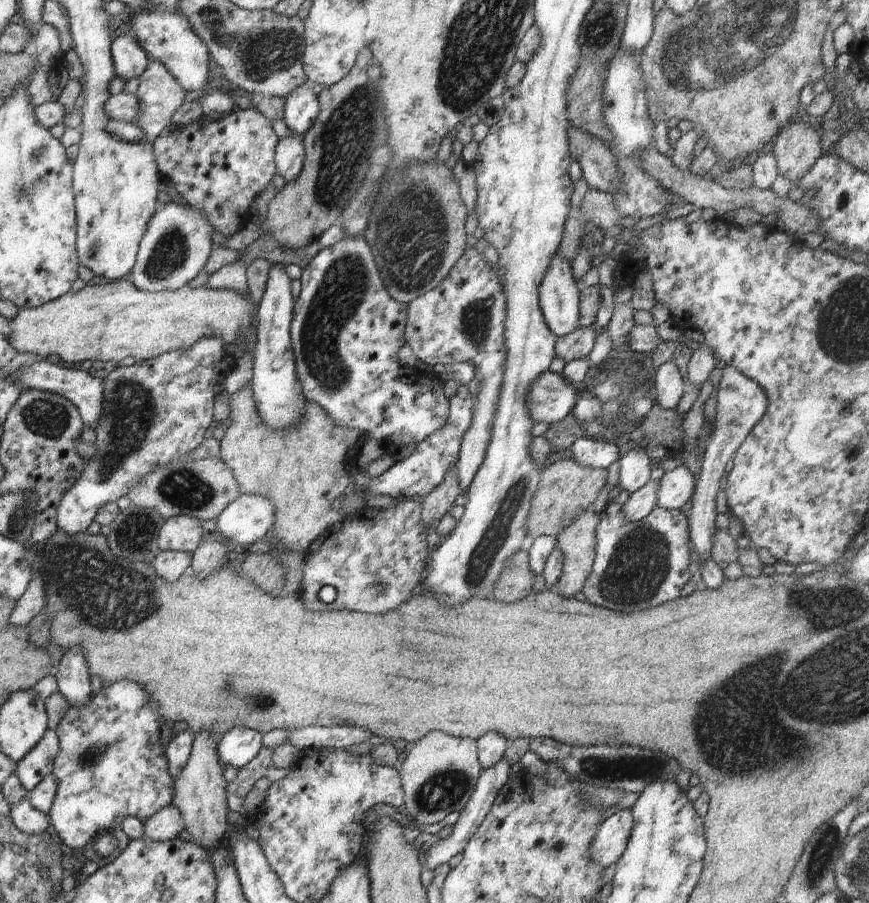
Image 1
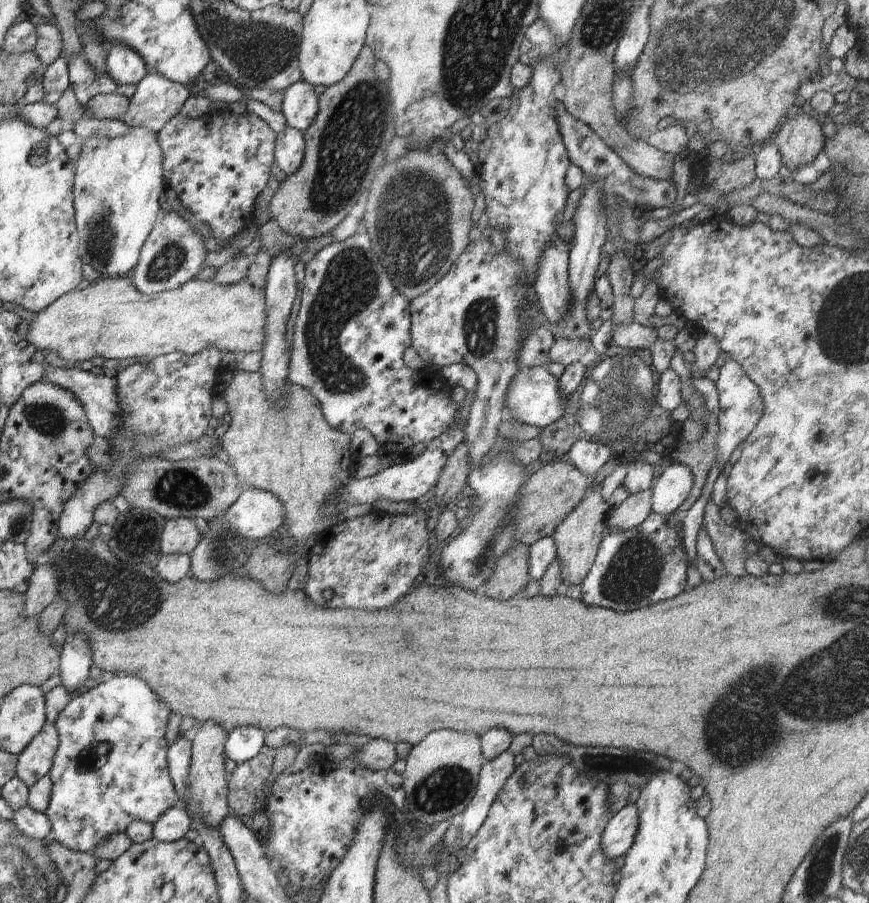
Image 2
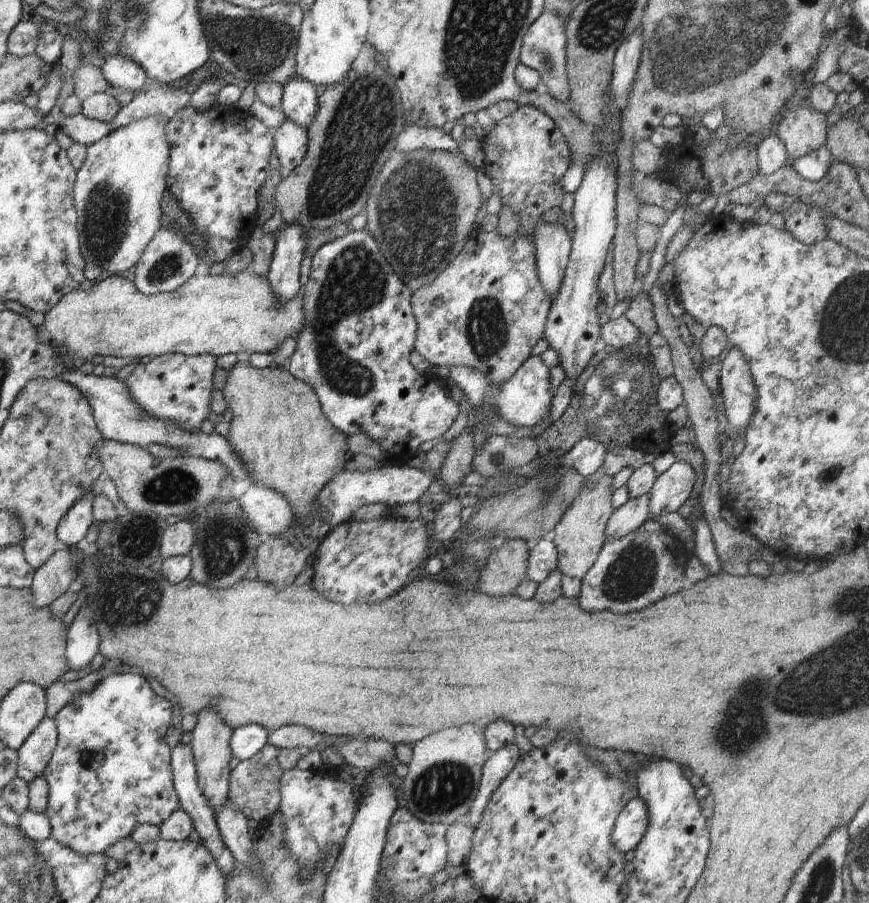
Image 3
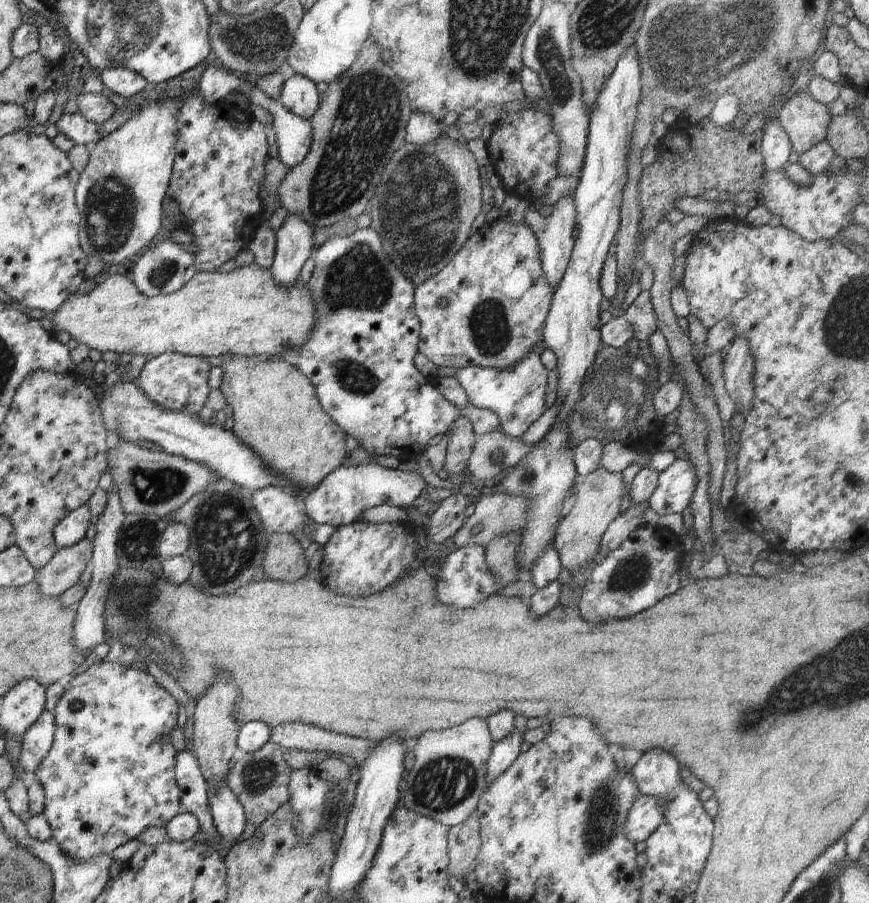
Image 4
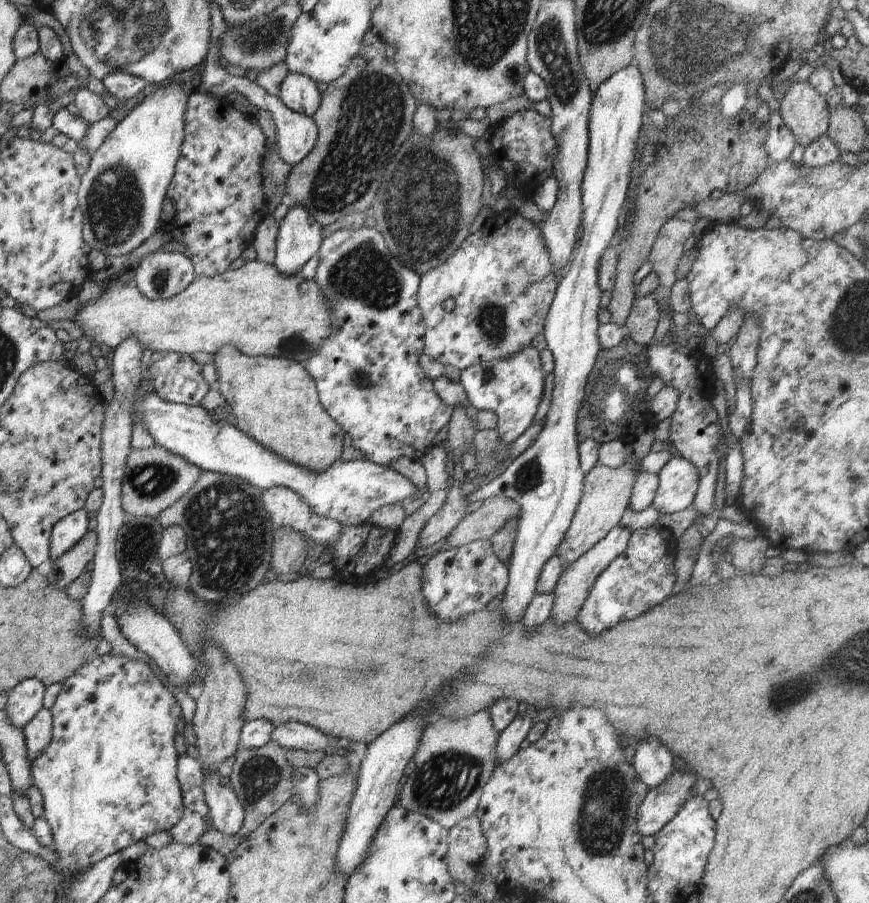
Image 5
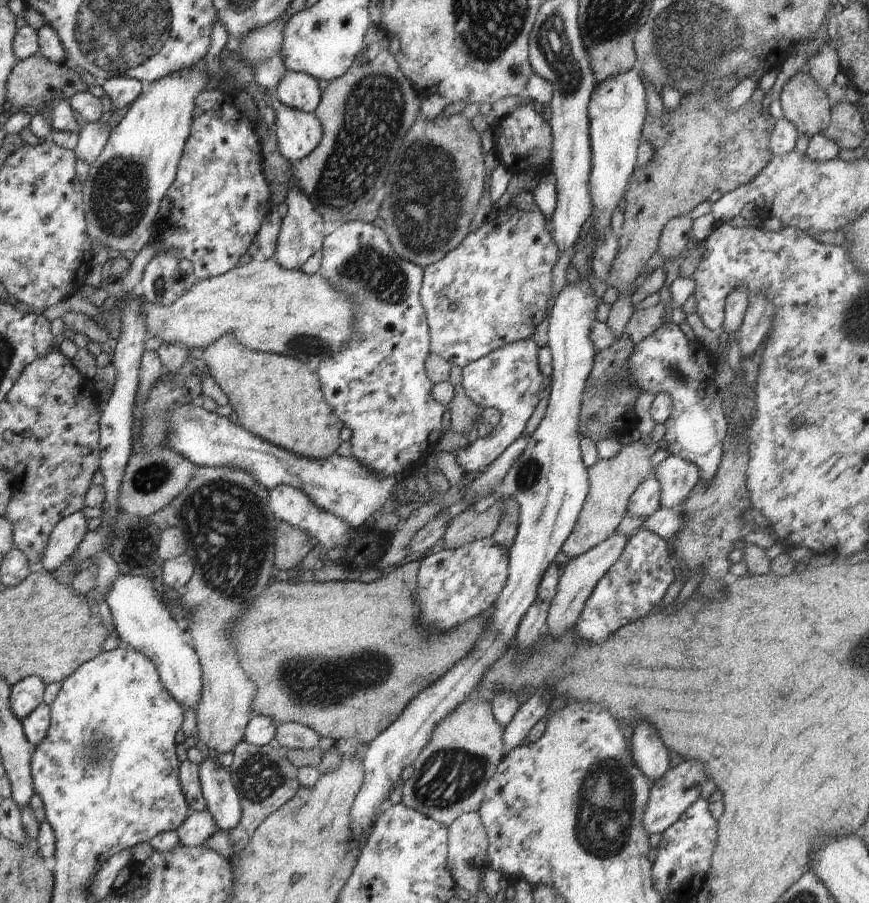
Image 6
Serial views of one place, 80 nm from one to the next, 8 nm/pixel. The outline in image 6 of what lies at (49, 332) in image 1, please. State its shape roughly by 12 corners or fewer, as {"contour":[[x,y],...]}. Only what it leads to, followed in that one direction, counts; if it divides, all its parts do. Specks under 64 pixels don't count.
{"contour":[[252,260],[174,304],[131,291],[94,321],[206,349],[222,336],[316,370],[354,334],[322,273]]}

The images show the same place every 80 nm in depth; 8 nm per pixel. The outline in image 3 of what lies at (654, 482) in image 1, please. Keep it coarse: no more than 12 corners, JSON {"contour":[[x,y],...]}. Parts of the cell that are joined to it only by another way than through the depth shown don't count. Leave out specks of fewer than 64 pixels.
{"contour":[[650,494],[610,516],[605,538],[623,538],[649,520]]}

